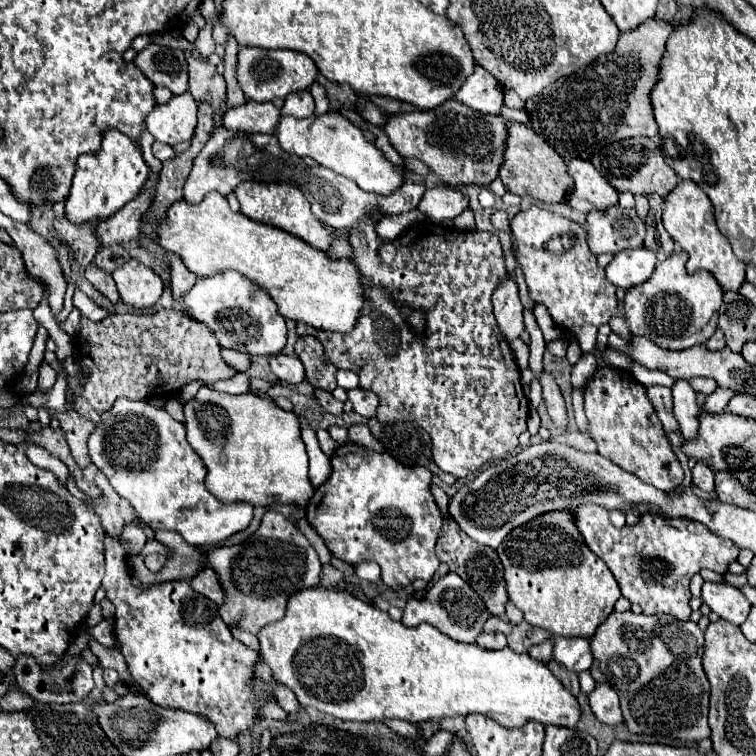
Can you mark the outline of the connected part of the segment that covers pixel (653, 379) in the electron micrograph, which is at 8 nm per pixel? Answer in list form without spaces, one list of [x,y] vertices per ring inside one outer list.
[[[531,206],[527,210],[521,210],[511,220],[511,230],[517,242],[517,254],[519,262],[525,274],[525,282],[529,288],[529,296],[533,302],[541,302],[547,306],[551,318],[559,328],[565,328],[573,334],[577,334],[577,340],[581,342],[583,352],[593,352],[598,359],[604,359],[611,367],[629,371],[641,384],[663,384],[673,386],[673,378],[669,378],[661,370],[645,370],[639,364],[633,364],[626,354],[617,350],[597,350],[597,328],[601,324],[607,324],[609,318],[617,310],[617,288],[605,278],[605,270],[597,264],[597,256],[591,252],[587,244],[585,228],[557,216],[553,212],[547,212],[539,206]]]

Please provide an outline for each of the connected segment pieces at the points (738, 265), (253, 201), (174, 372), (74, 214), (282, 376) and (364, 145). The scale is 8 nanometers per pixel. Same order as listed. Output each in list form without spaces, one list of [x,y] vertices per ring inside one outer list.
[[[693,182],[677,184],[677,188],[665,198],[663,226],[669,232],[669,236],[689,254],[687,260],[689,274],[707,270],[713,274],[723,292],[739,292],[741,284],[745,282],[745,264],[737,260],[737,256],[729,246],[729,240],[717,230],[713,218],[713,206],[709,198],[705,198],[705,192],[699,186],[693,186]]]
[[[243,182],[235,188],[235,196],[241,204],[241,214],[249,216],[251,220],[273,224],[289,234],[299,236],[307,244],[311,244],[317,250],[329,250],[333,244],[333,234],[311,214],[309,200],[301,194],[299,188],[293,188],[289,184],[277,184],[277,182]]]
[[[161,310],[153,316],[113,314],[101,322],[83,318],[75,344],[77,354],[81,352],[81,370],[85,376],[85,390],[75,400],[75,410],[93,422],[121,396],[147,400],[153,394],[175,394],[195,380],[213,384],[237,374],[235,368],[223,362],[217,338],[203,324],[191,322],[179,310]]]
[[[107,130],[101,150],[77,158],[77,170],[69,198],[65,202],[65,214],[71,224],[91,224],[111,218],[127,202],[135,200],[149,178],[149,166],[143,160],[141,150],[119,130]]]
[[[277,354],[271,358],[271,370],[273,374],[281,380],[281,382],[287,382],[287,384],[299,384],[303,378],[305,378],[305,372],[303,372],[303,364],[297,356],[291,356],[291,354]]]
[[[339,112],[325,114],[325,116],[311,116],[303,120],[281,116],[275,136],[279,138],[279,146],[287,154],[295,154],[299,158],[311,156],[321,166],[331,168],[333,172],[353,180],[365,192],[391,194],[393,190],[397,190],[397,186],[403,184],[403,172],[395,168],[393,164],[389,164],[383,158],[383,154],[375,148],[375,144],[365,142],[363,132],[355,124],[351,124],[347,118],[343,118]]]

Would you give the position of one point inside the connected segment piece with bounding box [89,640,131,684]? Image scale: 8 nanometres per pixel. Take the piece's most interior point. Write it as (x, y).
(108, 657)

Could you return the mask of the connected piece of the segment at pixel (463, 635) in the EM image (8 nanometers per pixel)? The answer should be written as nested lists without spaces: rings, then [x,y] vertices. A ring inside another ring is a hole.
[[[449,572],[443,578],[439,578],[435,582],[435,586],[431,586],[423,598],[407,600],[401,622],[405,626],[417,626],[421,622],[427,622],[427,624],[435,626],[439,632],[447,634],[449,638],[471,644],[483,632],[483,624],[487,622],[489,616],[491,616],[491,612],[485,608],[479,594],[467,582],[463,582],[455,572]]]

